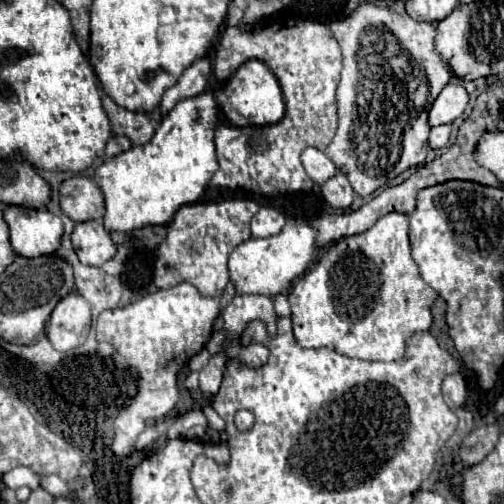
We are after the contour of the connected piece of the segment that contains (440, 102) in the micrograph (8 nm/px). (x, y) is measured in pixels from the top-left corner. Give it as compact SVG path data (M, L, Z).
M447 85L439 93L429 111L429 123L431 125L453 123L457 117L463 115L467 103L469 103L469 93L463 85Z

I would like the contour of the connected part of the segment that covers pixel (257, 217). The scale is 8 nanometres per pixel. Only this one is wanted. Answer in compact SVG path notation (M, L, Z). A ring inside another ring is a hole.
M261 207L251 219L251 235L253 237L271 237L279 233L285 225L283 213L273 207Z

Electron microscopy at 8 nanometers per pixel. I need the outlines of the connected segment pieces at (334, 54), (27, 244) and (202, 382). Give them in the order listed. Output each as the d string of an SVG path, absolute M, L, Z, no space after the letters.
M297 21L295 25L271 25L255 31L227 27L221 35L213 71L219 81L227 81L239 65L249 59L261 59L277 77L285 95L285 115L281 121L265 127L227 127L215 131L219 169L213 185L227 189L249 189L261 195L287 191L311 191L313 181L301 165L301 151L315 145L325 149L337 129L335 87L341 73L341 49L325 23Z
M9 207L5 211L11 247L21 257L51 255L59 249L63 237L63 221L47 209Z
M215 355L211 357L209 365L205 369L199 371L199 387L203 393L211 393L215 395L221 387L221 381L223 381L223 361L225 361L225 355Z

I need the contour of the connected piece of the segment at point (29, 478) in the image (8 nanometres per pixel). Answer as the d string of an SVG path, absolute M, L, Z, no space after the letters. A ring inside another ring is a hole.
M17 467L1 477L9 489L19 489L19 487L29 487L29 489L39 489L41 487L41 477L33 473L27 467Z

